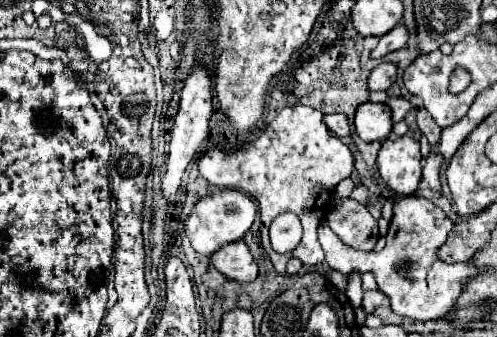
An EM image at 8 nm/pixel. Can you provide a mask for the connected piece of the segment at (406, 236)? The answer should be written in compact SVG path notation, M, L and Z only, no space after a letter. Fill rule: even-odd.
M395 196L393 204L393 220L387 233L387 242L380 252L363 252L347 246L335 236L324 221L319 226L319 242L325 252L325 262L339 270L341 274L349 274L353 270L359 272L375 272L377 286L383 294L391 298L391 308L413 320L437 320L445 318L455 302L459 300L463 286L467 280L479 276L479 268L473 262L457 262L445 264L437 258L437 250L447 239L454 223L447 214L435 206L431 200L421 196ZM341 260L359 260L359 262L341 262Z

